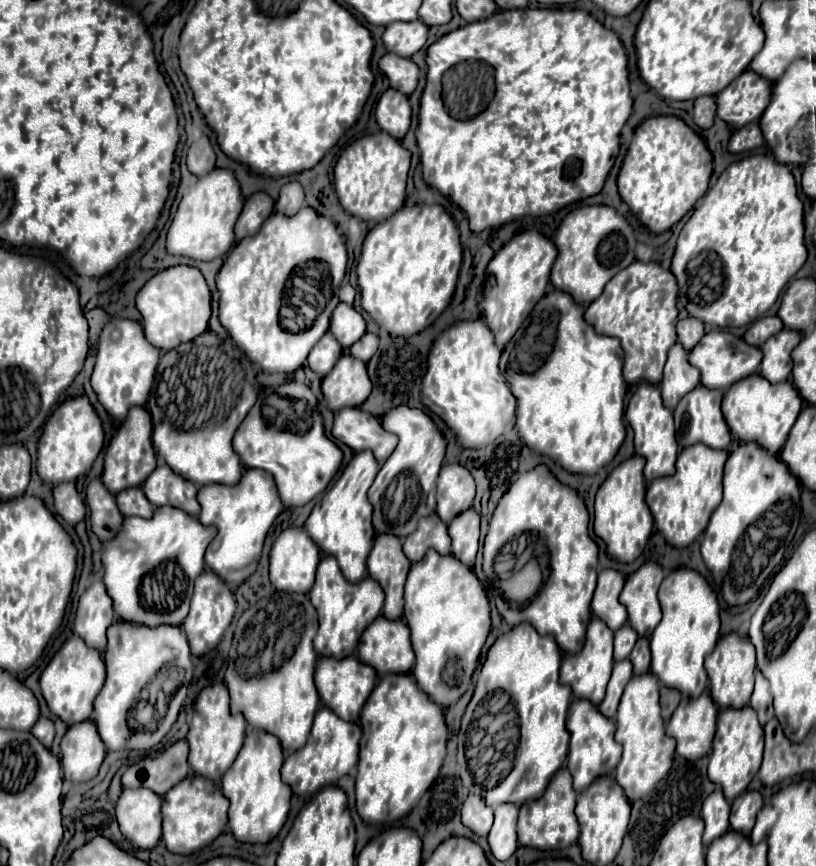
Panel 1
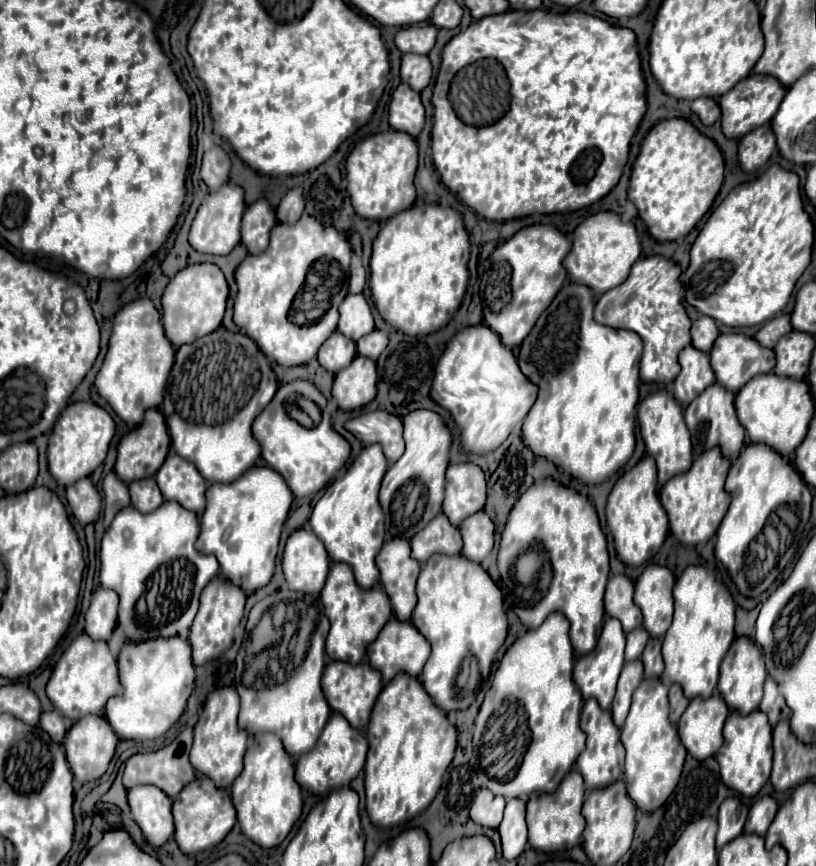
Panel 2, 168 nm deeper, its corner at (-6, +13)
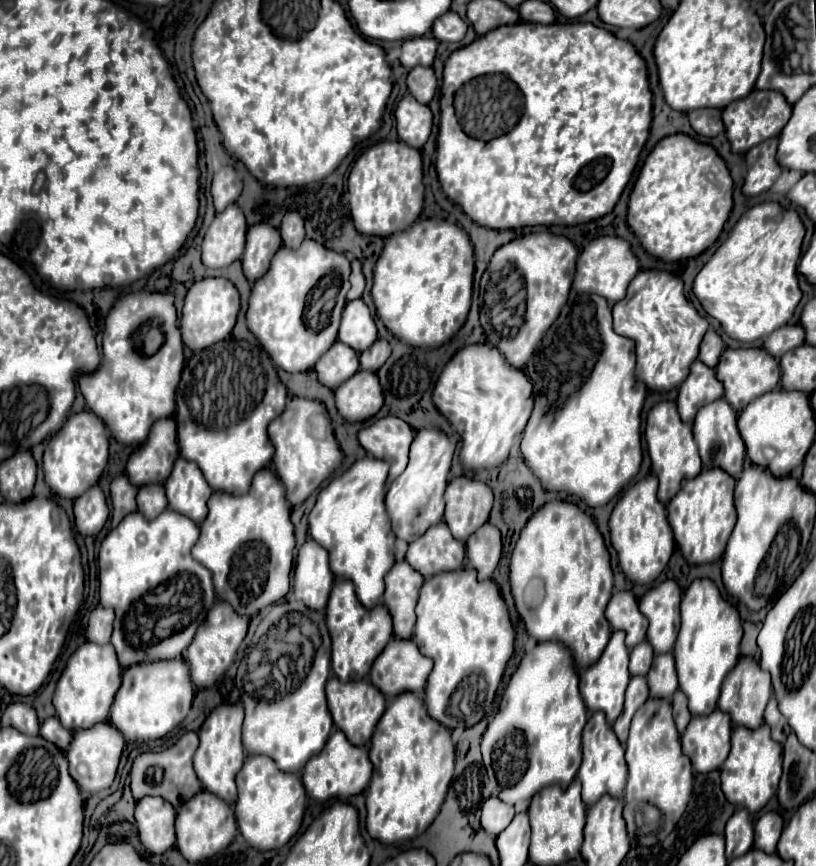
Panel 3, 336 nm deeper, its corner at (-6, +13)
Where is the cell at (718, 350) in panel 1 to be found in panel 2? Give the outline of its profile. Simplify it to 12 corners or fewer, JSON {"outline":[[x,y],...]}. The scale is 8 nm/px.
{"outline":[[742,333],[710,351],[716,383],[736,395],[772,373],[774,351]]}

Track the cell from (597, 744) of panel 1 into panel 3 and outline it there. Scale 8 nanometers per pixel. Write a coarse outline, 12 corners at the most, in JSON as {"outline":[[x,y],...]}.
{"outline":[[602,713],[582,733],[582,801],[622,797],[624,745]]}

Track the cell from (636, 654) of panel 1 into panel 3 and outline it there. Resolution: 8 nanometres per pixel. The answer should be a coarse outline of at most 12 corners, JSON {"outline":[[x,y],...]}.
{"outline":[[672,653],[654,655],[648,671],[652,697],[678,689]]}

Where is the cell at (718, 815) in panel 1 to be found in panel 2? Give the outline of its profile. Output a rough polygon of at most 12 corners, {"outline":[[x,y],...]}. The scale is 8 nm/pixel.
{"outline":[[728,797],[718,813],[718,849],[744,833],[748,809]]}

